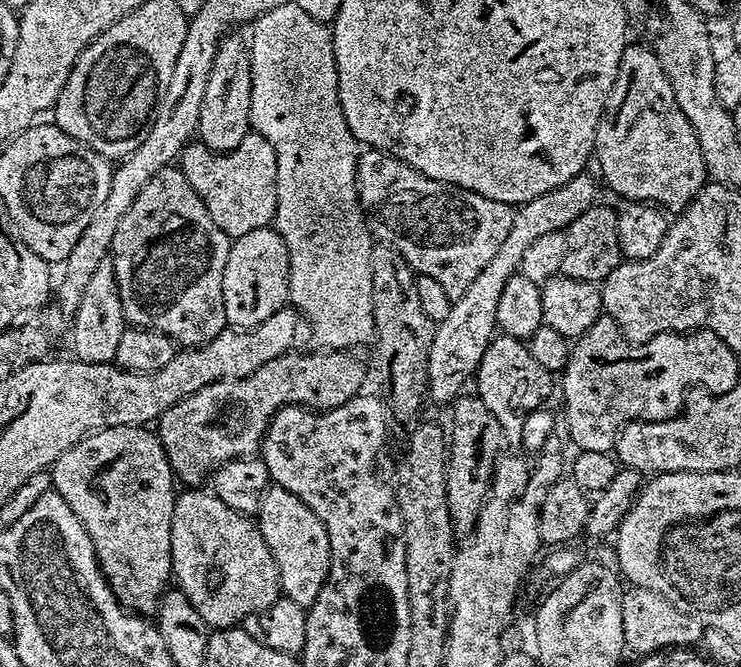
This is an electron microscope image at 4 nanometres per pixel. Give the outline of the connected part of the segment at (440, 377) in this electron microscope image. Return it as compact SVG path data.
M573 178L560 188L551 188L537 200L529 200L519 209L520 217L513 224L507 225L508 233L496 246L494 258L482 266L478 278L466 286L466 294L453 300L450 314L440 324L435 325L428 359L428 380L426 396L436 404L451 405L456 397L465 391L464 383L475 377L480 369L482 358L488 349L488 343L497 331L496 315L498 314L498 298L502 298L502 290L506 290L506 282L517 275L522 254L529 249L536 238L551 231L564 232L574 218L589 203L588 184L581 178Z

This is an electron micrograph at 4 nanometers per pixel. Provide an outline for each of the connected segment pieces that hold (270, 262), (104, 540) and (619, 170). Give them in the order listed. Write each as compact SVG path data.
M275 227L250 230L250 234L242 234L231 241L222 274L222 298L226 306L228 324L236 330L259 329L276 311L283 309L289 303L288 247Z
M121 427L121 428L103 428L95 431L91 435L84 436L72 448L68 448L60 454L57 460L51 465L52 472L51 487L65 500L74 510L74 514L82 522L86 534L92 540L92 548L96 552L96 563L100 565L100 571L104 573L104 579L107 580L110 590L116 596L120 607L133 613L139 614L144 618L152 618L159 613L161 603L164 599L164 593L169 591L172 574L172 515L176 509L178 492L172 489L174 485L174 473L172 467L168 465L168 455L164 453L163 446L160 445L160 437L155 431L150 431L147 427Z
M656 58L650 60L640 60L632 68L632 77L628 80L628 89L624 92L624 101L620 104L620 109L616 112L616 117L612 120L612 125L605 130L604 136L597 135L594 140L594 160L600 163L600 172L604 175L604 180L617 192L620 196L625 196L623 199L628 202L635 202L637 204L654 204L657 208L663 210L665 213L675 214L683 213L684 209L691 204L706 183L706 171L703 162L702 148L699 145L698 138L695 136L694 126L691 125L686 118L686 114L682 112L682 106L678 104L675 97L674 87L668 80L668 76L663 72L662 66Z

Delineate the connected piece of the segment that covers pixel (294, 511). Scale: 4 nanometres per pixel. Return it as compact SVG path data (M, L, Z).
M269 487L258 513L258 527L276 563L281 593L306 610L318 598L330 570L330 538L326 526L297 496Z

